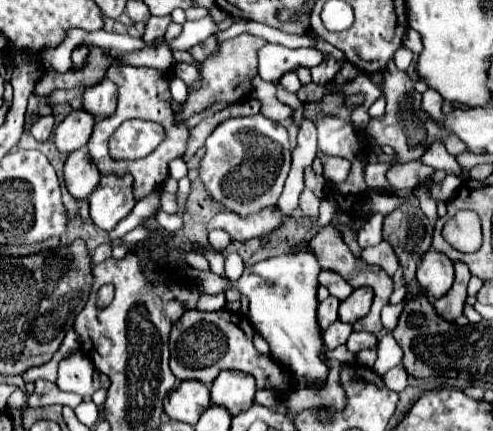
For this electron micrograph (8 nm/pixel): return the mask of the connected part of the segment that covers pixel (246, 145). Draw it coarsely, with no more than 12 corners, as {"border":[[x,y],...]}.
{"border":[[227,119],[201,181],[239,215],[275,205],[289,167],[283,125]]}

